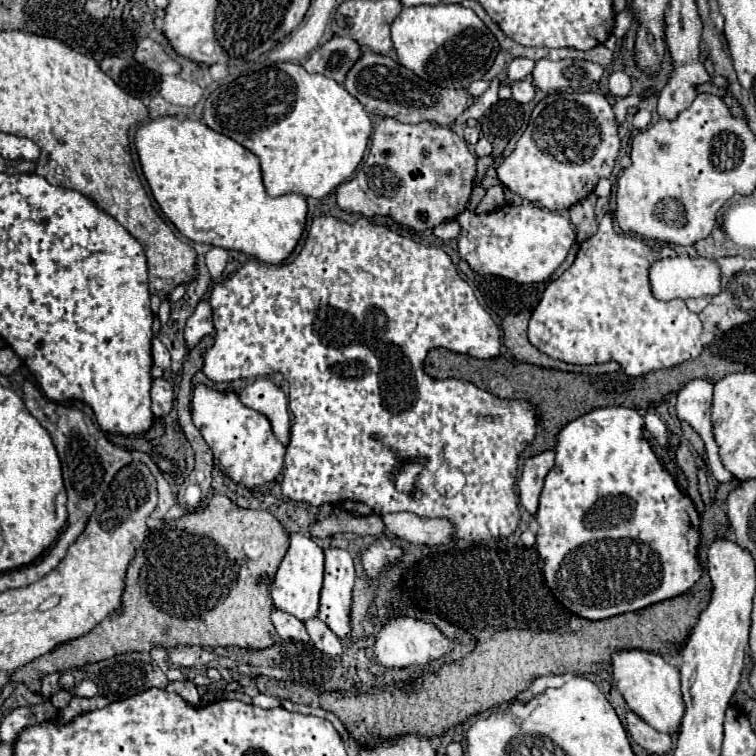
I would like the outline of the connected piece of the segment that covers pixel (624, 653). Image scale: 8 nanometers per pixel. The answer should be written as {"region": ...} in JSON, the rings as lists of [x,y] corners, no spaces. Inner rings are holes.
{"region":[[[639,648],[629,650],[615,650],[611,656],[611,674],[615,680],[617,690],[623,694],[627,706],[641,716],[649,726],[659,732],[673,734],[677,732],[681,718],[685,714],[683,698],[681,698],[681,682],[679,670],[665,662],[659,654],[645,652]]]}

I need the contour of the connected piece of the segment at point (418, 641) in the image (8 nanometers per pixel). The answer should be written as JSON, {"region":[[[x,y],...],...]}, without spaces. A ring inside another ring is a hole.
{"region":[[[397,616],[397,618],[389,620],[389,624],[383,626],[383,630],[379,632],[379,636],[375,640],[375,656],[377,656],[379,664],[385,668],[407,668],[411,664],[423,666],[431,660],[441,658],[449,650],[451,650],[449,638],[445,634],[441,634],[435,626],[431,626],[427,622],[417,622],[417,620],[411,620],[405,616]]]}

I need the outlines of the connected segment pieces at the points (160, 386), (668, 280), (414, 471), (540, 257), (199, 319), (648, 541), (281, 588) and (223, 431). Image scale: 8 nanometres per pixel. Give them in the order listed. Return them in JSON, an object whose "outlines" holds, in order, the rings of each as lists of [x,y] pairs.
{"outlines":[[[[157,378],[151,386],[151,410],[157,418],[163,418],[171,412],[173,408],[173,402],[175,402],[175,394],[173,394],[173,388],[171,384],[165,380],[165,378]]],[[[661,258],[651,266],[651,290],[659,300],[673,300],[673,298],[699,298],[699,296],[717,296],[721,292],[721,270],[715,260],[709,258]]],[[[417,460],[417,462],[411,462],[407,466],[403,466],[403,470],[397,474],[395,478],[395,486],[397,490],[403,490],[403,492],[413,492],[413,482],[415,482],[415,476],[419,474],[423,466],[423,460]]],[[[525,202],[521,206],[505,204],[503,208],[497,208],[497,210],[485,212],[485,214],[473,214],[473,212],[465,210],[463,214],[459,214],[457,222],[463,228],[463,236],[459,238],[459,254],[469,264],[469,268],[477,274],[501,276],[501,278],[513,280],[517,284],[545,282],[561,266],[561,262],[569,254],[571,246],[575,244],[575,232],[573,232],[573,226],[567,216],[541,208],[541,206],[535,206],[531,202]]],[[[201,300],[193,312],[193,316],[185,324],[185,340],[187,348],[193,348],[203,336],[215,334],[213,322],[211,322],[211,306],[207,300]]],[[[609,406],[609,408],[595,408],[587,412],[585,416],[569,422],[557,436],[557,446],[555,446],[555,466],[545,478],[545,486],[539,498],[539,510],[535,514],[539,522],[537,530],[537,550],[539,556],[543,558],[543,574],[545,582],[551,588],[551,592],[557,596],[557,600],[571,610],[573,614],[587,618],[587,620],[603,620],[609,616],[617,616],[623,612],[633,612],[641,610],[645,606],[651,606],[655,602],[685,594],[701,576],[701,566],[697,560],[697,544],[699,544],[699,514],[693,506],[691,500],[685,500],[685,496],[679,492],[675,480],[671,478],[669,472],[661,466],[657,456],[653,454],[649,442],[643,438],[643,418],[637,410],[629,410],[623,406]]],[[[299,532],[289,534],[289,550],[275,574],[273,586],[271,586],[271,598],[273,604],[293,616],[297,616],[299,620],[307,620],[317,616],[319,610],[319,590],[323,584],[323,550],[321,546],[311,540],[309,536],[303,536]]],[[[195,386],[191,412],[193,424],[199,428],[207,446],[213,450],[215,458],[219,458],[219,462],[235,482],[253,488],[273,482],[281,472],[285,446],[281,446],[273,436],[269,420],[263,414],[243,406],[235,392],[221,394],[207,386]]]]}

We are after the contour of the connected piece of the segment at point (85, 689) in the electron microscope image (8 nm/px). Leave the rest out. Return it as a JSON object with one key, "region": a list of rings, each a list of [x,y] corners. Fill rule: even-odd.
{"region":[[[83,680],[79,686],[75,686],[73,694],[77,698],[93,698],[93,696],[97,696],[97,686],[91,680]]]}

